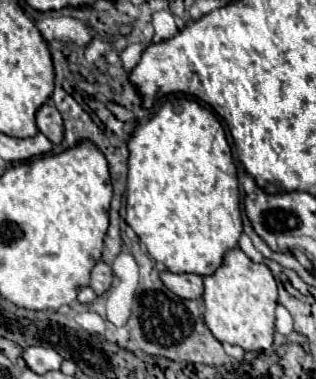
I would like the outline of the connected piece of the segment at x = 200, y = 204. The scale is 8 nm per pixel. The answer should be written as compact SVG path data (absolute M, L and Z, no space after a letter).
M172 98L146 122L140 124L128 140L128 190L126 222L138 234L148 254L162 262L170 272L212 274L224 258L224 252L238 246L242 234L242 214L238 196L238 178L224 128L216 114L192 98Z

